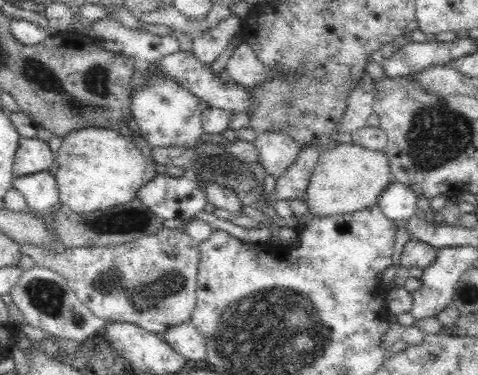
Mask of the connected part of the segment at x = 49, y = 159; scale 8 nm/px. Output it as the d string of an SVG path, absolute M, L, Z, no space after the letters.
M20 136L20 144L16 150L13 164L13 175L26 176L48 170L54 162L54 155L48 143L38 137L27 138Z

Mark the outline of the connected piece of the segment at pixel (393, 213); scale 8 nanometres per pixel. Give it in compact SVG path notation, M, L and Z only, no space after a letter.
M392 181L379 196L377 205L390 220L408 220L416 212L418 195L404 184Z

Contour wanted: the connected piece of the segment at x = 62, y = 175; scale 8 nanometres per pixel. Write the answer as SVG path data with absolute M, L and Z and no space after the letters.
M90 127L80 128L66 134L55 155L58 161L55 179L59 190L59 202L71 208L76 214L84 214L134 200L144 184L144 173L148 165L144 157L136 143L123 136L118 130Z

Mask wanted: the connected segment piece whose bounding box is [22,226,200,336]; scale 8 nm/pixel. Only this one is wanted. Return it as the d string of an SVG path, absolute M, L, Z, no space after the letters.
M162 227L156 234L146 234L136 240L116 246L67 248L60 254L48 252L35 244L24 244L22 252L31 256L35 266L48 268L66 279L82 305L97 318L136 324L139 328L161 336L168 328L191 319L196 307L197 272L200 262L199 242L180 229Z

